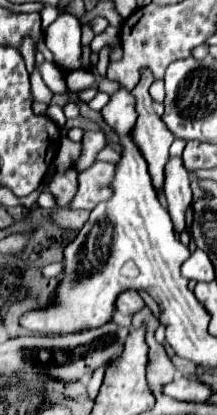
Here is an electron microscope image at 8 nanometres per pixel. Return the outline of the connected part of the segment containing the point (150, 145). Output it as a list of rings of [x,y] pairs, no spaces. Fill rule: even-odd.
[[[149,69],[141,71],[141,81],[131,91],[137,101],[137,125],[133,127],[133,141],[137,141],[137,147],[141,149],[145,161],[149,163],[149,173],[153,179],[155,189],[163,185],[165,177],[165,165],[169,161],[169,147],[173,143],[173,135],[165,127],[159,115],[151,109],[151,95],[149,85],[153,83],[153,73]]]

